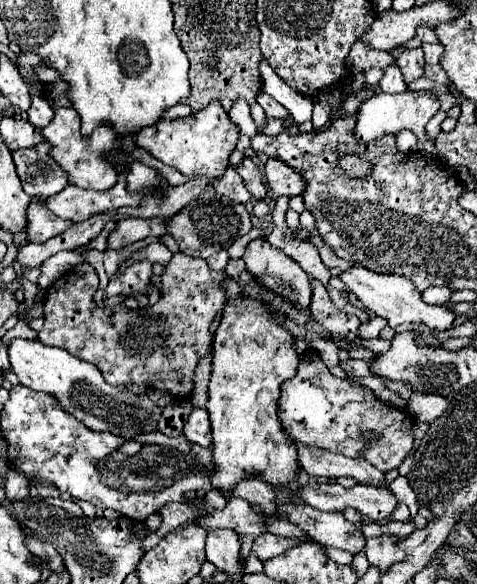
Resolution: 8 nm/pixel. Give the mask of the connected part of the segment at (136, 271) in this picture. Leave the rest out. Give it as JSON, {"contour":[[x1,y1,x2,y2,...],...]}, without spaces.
{"contour":[[133,262,127,266,125,272,115,272,109,278,109,286,105,291,105,296,115,294,115,296,131,296,131,294,143,294,147,296,149,286,151,286,151,262]]}

